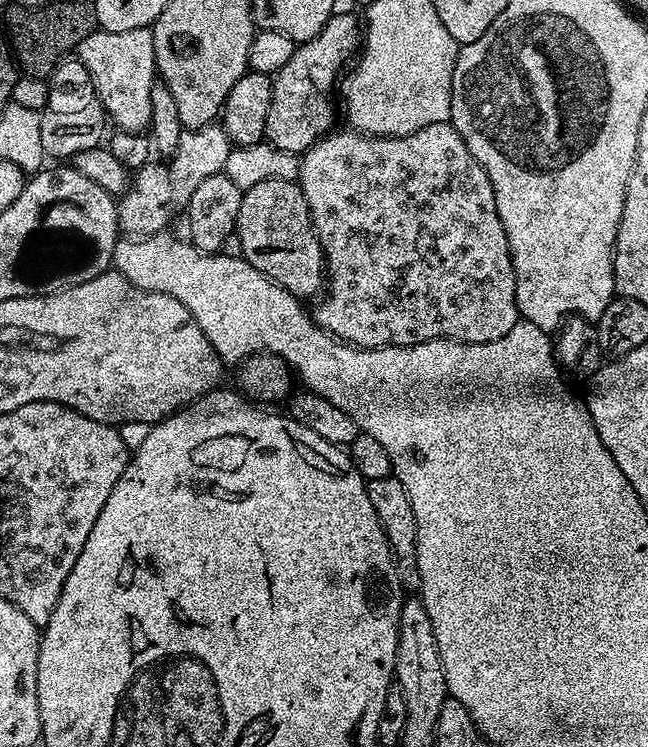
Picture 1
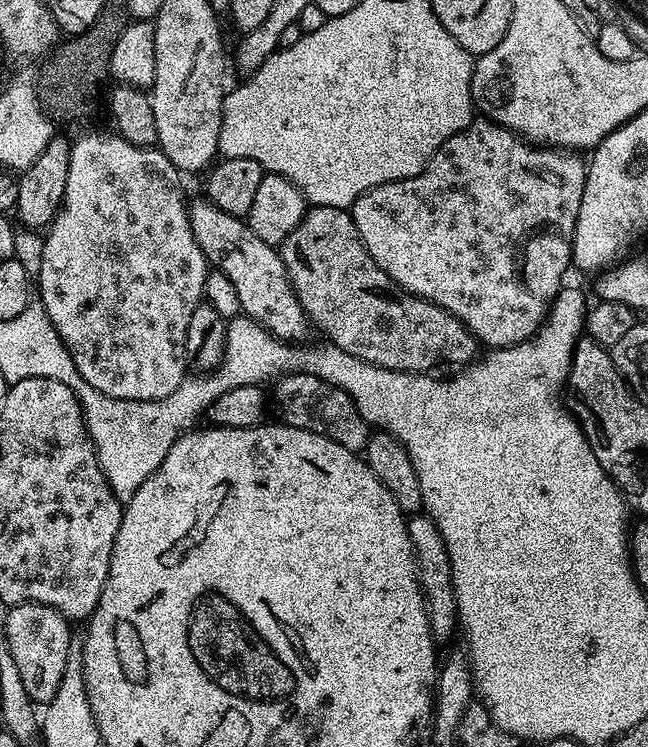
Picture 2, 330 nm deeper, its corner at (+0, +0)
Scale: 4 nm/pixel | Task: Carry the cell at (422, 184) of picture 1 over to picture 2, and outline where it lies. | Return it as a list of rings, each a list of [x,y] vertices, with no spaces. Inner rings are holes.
[[[480,118],[475,121],[474,126],[469,126],[464,131],[454,134],[446,142],[442,142],[442,146],[432,156],[432,161],[421,170],[414,178],[402,178],[394,182],[386,182],[382,186],[374,186],[370,190],[366,190],[351,206],[352,221],[358,230],[358,234],[362,238],[362,242],[366,246],[366,250],[370,254],[370,258],[374,258],[374,262],[378,265],[385,274],[388,275],[393,282],[399,286],[402,291],[407,292],[409,296],[420,296],[423,300],[428,300],[431,304],[442,306],[442,310],[446,310],[450,314],[454,314],[454,318],[458,318],[462,323],[471,330],[472,335],[476,337],[481,345],[487,346],[489,349],[494,348],[509,348],[515,344],[521,344],[522,341],[528,340],[531,336],[536,335],[536,329],[544,323],[550,309],[550,305],[556,298],[556,293],[560,291],[565,283],[564,275],[567,274],[568,268],[572,264],[572,238],[576,234],[576,223],[578,222],[578,210],[582,206],[582,190],[586,186],[586,178],[588,170],[586,167],[585,157],[577,154],[572,150],[561,150],[555,146],[537,146],[529,144],[524,137],[519,136],[516,132],[511,132],[508,128],[502,127],[501,124],[496,124],[494,121],[487,118]]]

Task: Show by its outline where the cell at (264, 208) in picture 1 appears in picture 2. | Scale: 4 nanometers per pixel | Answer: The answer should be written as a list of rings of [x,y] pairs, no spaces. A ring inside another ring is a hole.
[[[330,206],[309,207],[302,222],[278,245],[286,274],[290,278],[296,297],[309,321],[321,332],[323,339],[335,348],[346,350],[359,360],[382,366],[391,372],[423,372],[436,370],[439,364],[467,366],[477,359],[478,341],[454,314],[442,310],[420,296],[409,296],[376,265],[366,250],[362,238],[352,221],[351,211]]]

